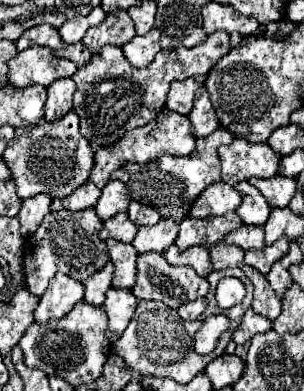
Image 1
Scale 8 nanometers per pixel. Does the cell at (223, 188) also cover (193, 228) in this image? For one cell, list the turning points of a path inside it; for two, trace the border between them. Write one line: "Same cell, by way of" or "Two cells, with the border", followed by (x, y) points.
Two cells, with the border (187, 218), (205, 219), (206, 217), (211, 216), (222, 216), (226, 213), (229, 213), (230, 211), (236, 210)

